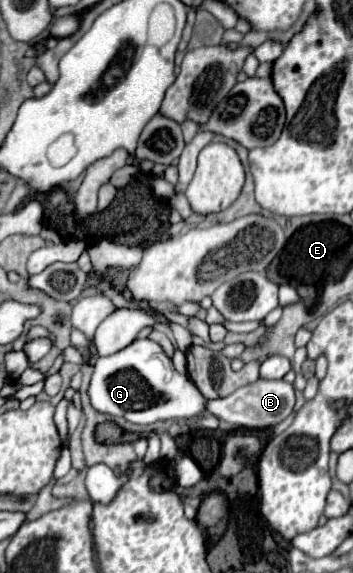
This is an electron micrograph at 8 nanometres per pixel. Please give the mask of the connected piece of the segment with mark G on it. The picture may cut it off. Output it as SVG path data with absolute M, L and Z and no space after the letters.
M138 339L122 351L100 357L94 363L90 401L98 413L124 417L130 423L150 425L158 421L192 421L206 411L206 399L188 377L176 377L172 359L150 339Z

